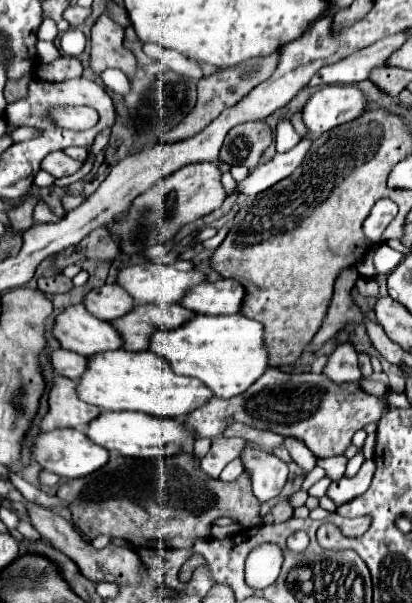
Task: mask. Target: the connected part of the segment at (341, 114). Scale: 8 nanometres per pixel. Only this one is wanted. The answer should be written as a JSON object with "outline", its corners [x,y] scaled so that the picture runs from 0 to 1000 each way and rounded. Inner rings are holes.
{"outline":[[[794,141],[755,158],[735,177],[735,201],[755,224],[784,224],[891,184],[891,158],[857,141]]]}

